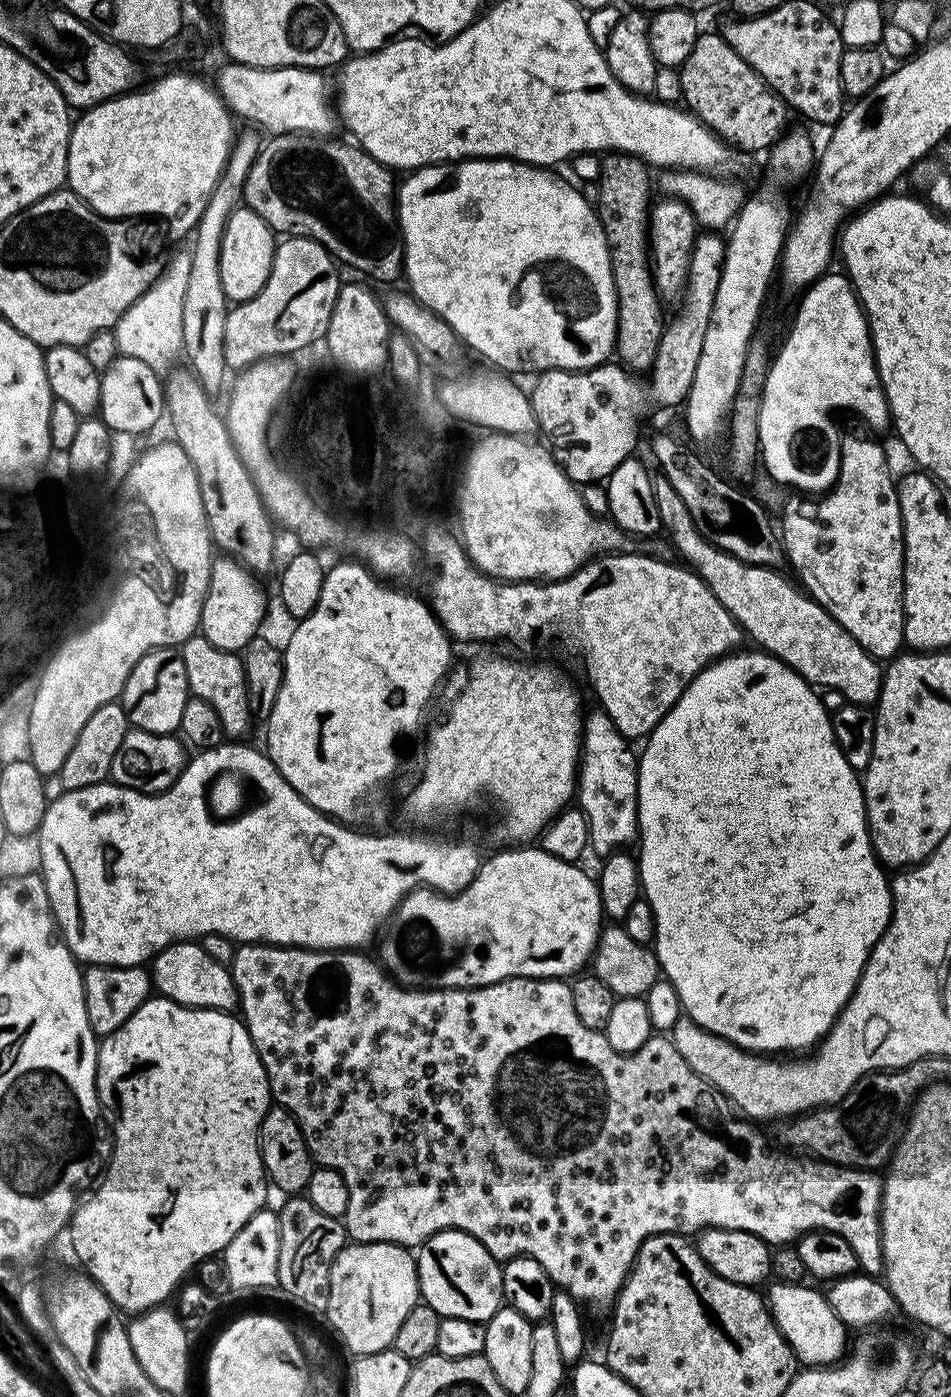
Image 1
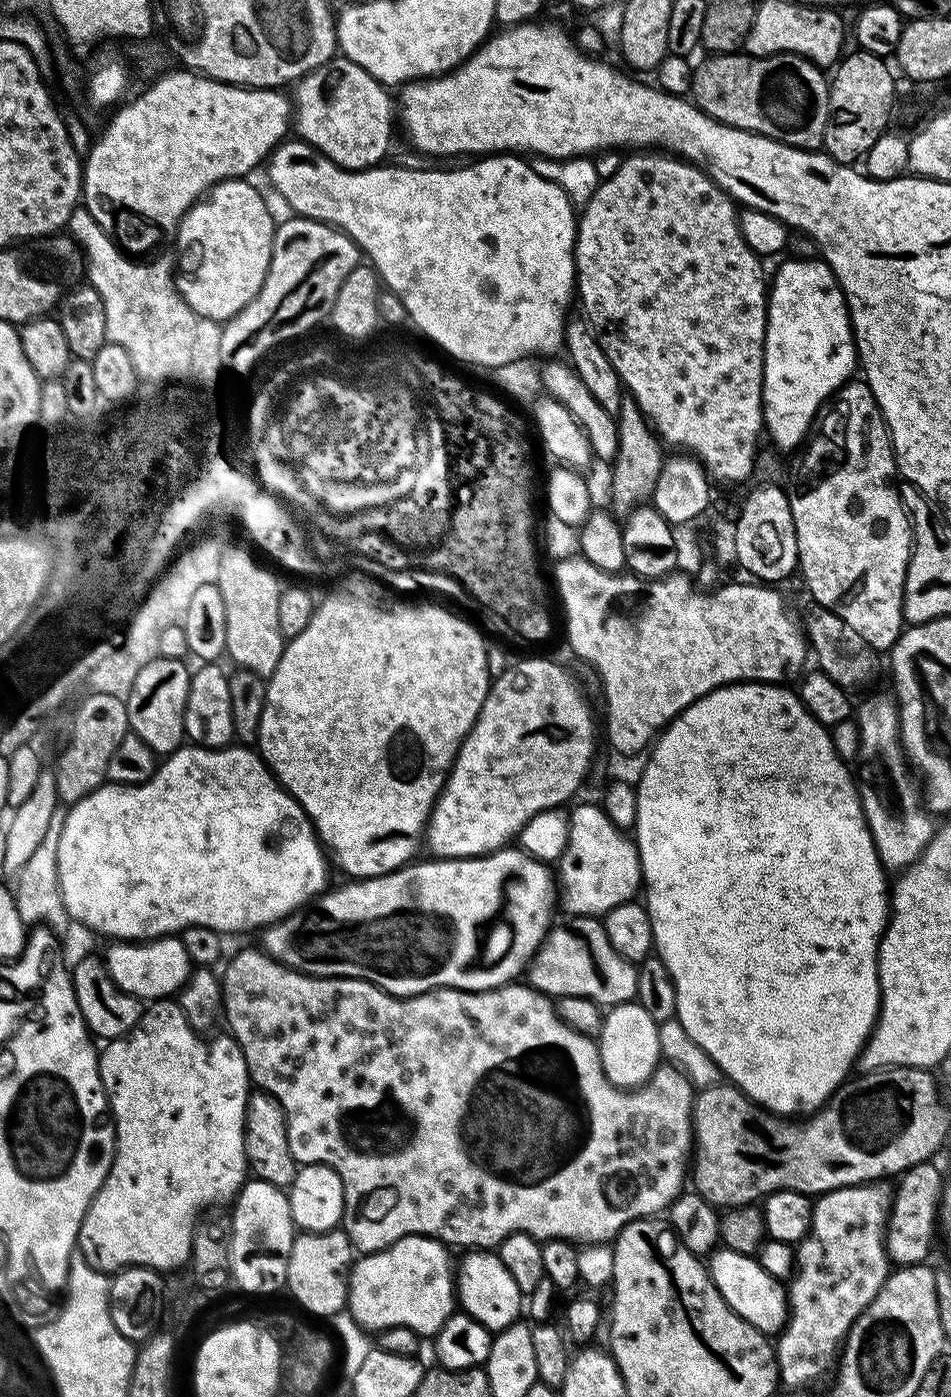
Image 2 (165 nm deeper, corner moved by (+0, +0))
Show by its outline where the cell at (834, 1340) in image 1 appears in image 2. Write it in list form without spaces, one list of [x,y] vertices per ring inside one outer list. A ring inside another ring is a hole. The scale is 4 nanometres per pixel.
[[[720,1251],[711,1257],[713,1260],[712,1264],[710,1263],[710,1275],[724,1301],[743,1320],[754,1325],[759,1332],[779,1333],[787,1324],[790,1311],[785,1285],[781,1281],[775,1280],[770,1274],[766,1274],[766,1270],[762,1270],[759,1259],[734,1251]]]

